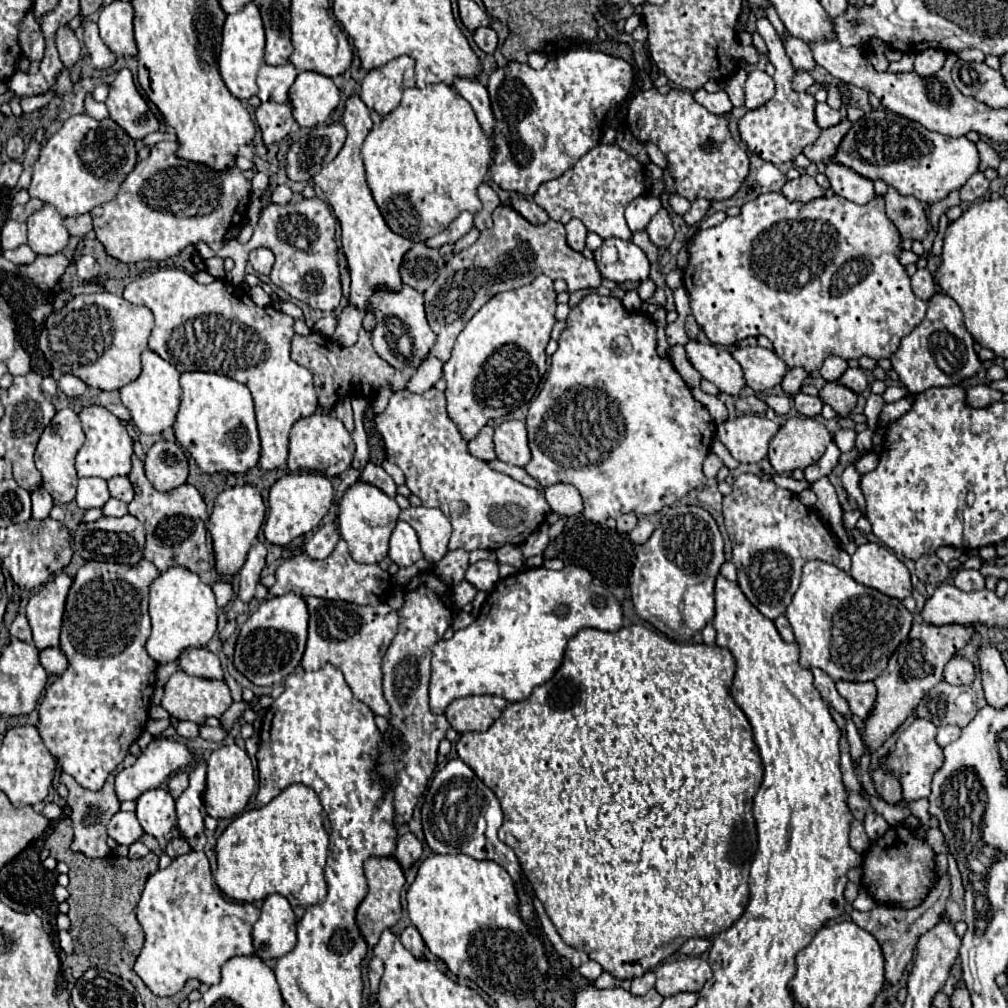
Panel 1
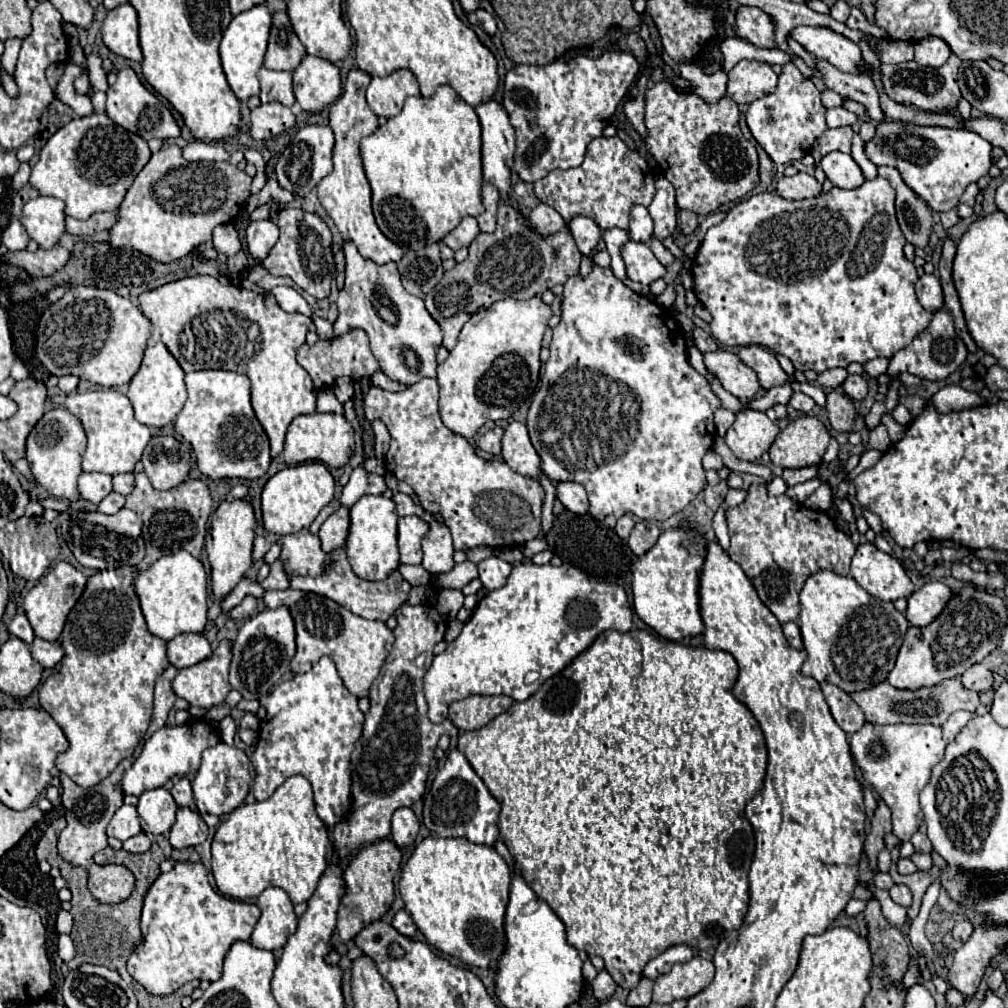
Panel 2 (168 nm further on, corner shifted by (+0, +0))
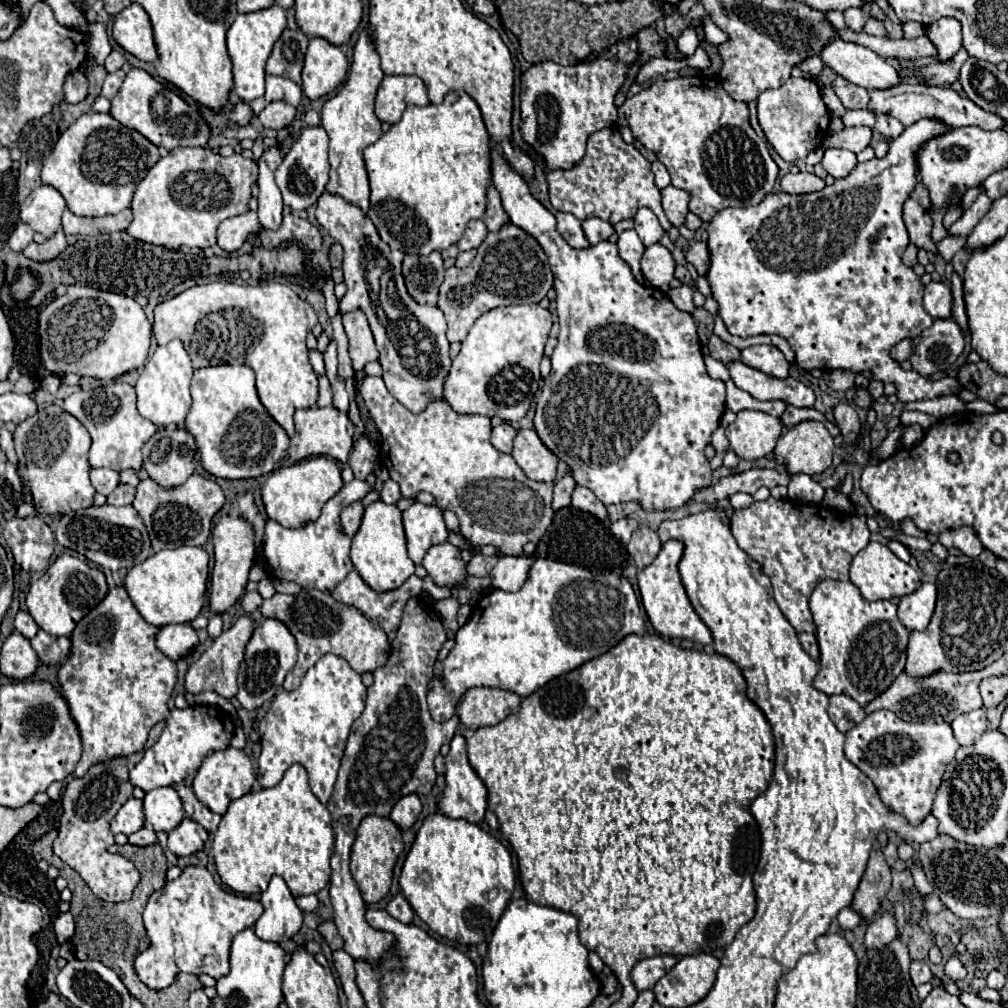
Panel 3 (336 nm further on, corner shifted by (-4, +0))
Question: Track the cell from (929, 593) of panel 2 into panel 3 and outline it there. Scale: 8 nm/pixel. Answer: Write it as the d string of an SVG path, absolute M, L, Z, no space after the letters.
M924 582L916 592L900 598L898 618L908 630L924 630L934 614L936 606L936 584Z

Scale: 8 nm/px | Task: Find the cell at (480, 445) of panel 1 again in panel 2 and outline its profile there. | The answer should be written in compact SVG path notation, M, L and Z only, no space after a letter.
M500 426L488 430L484 436L478 438L478 448L498 458L500 456L500 440L502 440L502 434L504 434L504 430Z

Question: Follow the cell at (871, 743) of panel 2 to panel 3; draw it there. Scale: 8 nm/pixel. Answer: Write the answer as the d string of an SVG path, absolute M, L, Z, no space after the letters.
M878 710L872 712L860 722L856 728L846 732L846 758L856 764L876 786L880 800L896 814L904 816L910 826L920 826L924 818L930 814L932 798L936 796L936 790L942 782L942 774L946 770L946 764L954 758L958 750L958 744L952 736L952 728L946 722L940 724L924 724L924 722L904 722L890 710Z

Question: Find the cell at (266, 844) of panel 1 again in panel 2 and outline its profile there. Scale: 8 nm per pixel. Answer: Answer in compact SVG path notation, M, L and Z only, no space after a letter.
M296 774L290 776L282 786L278 786L268 800L238 806L234 812L228 814L224 822L220 822L212 840L212 872L216 878L216 886L224 896L248 900L256 898L268 886L278 886L288 892L294 904L298 904L306 902L314 894L318 880L326 870L330 850L332 842L328 838L328 830L314 810L312 786L304 776Z

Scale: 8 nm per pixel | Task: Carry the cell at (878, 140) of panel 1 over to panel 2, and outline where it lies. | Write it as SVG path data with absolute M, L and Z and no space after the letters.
M882 120L876 138L866 144L868 158L880 166L888 164L900 170L904 182L936 212L946 212L958 206L958 200L968 184L978 182L992 166L992 144L970 130L916 126Z

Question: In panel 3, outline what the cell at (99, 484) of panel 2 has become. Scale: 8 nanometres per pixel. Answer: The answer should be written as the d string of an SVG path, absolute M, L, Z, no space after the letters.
M94 468L90 472L90 480L92 480L92 486L96 492L108 496L120 482L120 474L116 470L110 470L110 468Z

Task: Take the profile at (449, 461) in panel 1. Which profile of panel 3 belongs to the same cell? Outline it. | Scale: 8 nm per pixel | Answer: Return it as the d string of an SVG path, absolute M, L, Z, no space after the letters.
M366 376L360 390L364 404L376 422L384 446L382 446L382 464L388 468L390 478L400 484L400 492L404 498L412 498L416 492L430 492L440 508L448 508L458 516L460 534L472 546L494 544L502 550L502 554L518 556L522 554L522 546L526 542L538 542L548 526L552 524L552 482L534 482L526 478L526 474L518 468L510 454L498 452L490 444L490 420L484 416L460 416L456 414L448 402L442 398L434 398L424 412L414 414L406 406L402 406L386 388L382 378Z

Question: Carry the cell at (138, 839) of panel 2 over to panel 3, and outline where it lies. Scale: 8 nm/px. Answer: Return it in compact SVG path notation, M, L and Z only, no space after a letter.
M140 828L138 832L130 834L128 840L134 844L134 846L152 846L156 842L156 834L154 830L148 830L148 828Z

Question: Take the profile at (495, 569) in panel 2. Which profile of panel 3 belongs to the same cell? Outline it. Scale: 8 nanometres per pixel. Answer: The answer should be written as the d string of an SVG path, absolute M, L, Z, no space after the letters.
M500 556L496 566L490 572L492 588L504 590L504 592L516 592L526 582L526 574L530 570L530 564L534 558L524 556Z

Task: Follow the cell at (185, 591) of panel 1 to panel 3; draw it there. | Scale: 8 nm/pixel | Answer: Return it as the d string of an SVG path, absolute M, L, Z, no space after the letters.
M182 546L176 550L156 552L142 564L134 566L124 580L124 586L142 618L152 626L162 628L168 624L190 624L198 618L204 606L206 582L208 554L204 548Z

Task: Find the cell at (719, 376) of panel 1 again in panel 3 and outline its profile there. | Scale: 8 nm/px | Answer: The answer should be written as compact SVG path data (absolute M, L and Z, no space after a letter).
M740 360L726 364L732 382L752 394L756 400L784 400L786 404L798 408L812 408L814 406L814 392L812 388L804 386L794 378L774 378L756 368L742 364Z

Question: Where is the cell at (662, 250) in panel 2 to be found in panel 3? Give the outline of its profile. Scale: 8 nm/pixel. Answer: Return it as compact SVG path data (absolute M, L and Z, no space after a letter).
M696 242L692 244L686 252L684 252L686 262L690 262L700 276L704 276L708 272L708 246L706 242Z

